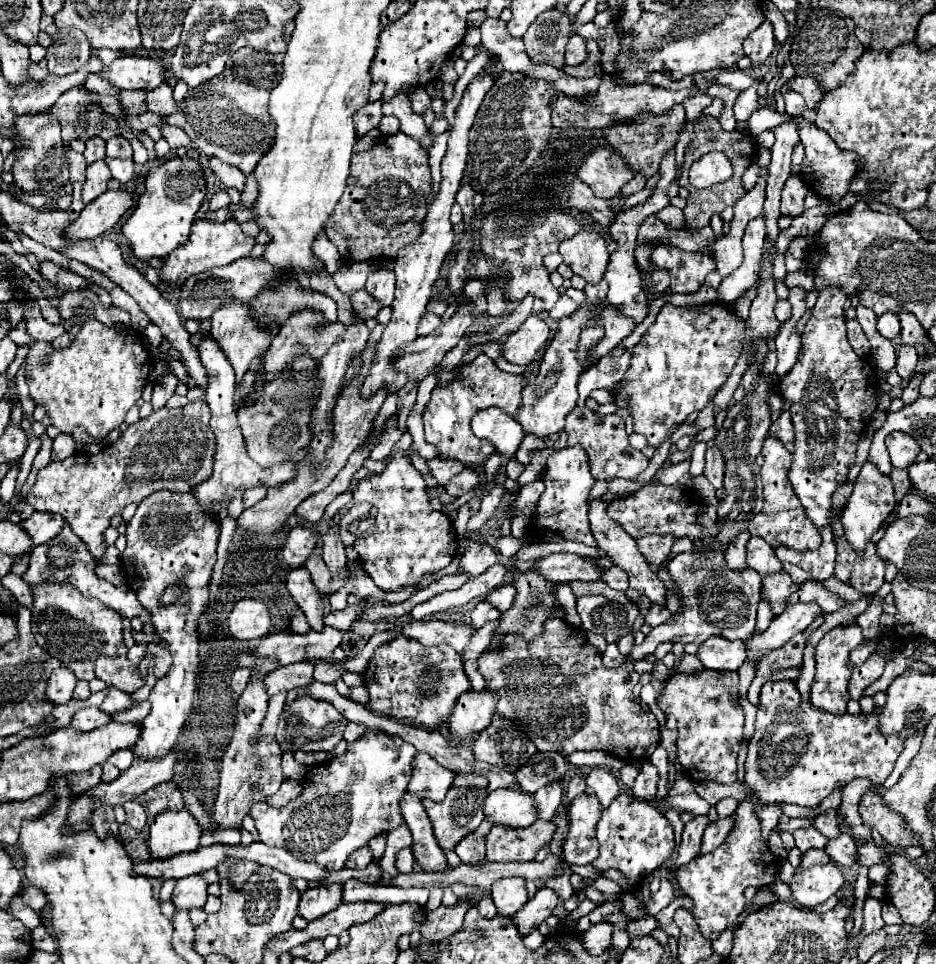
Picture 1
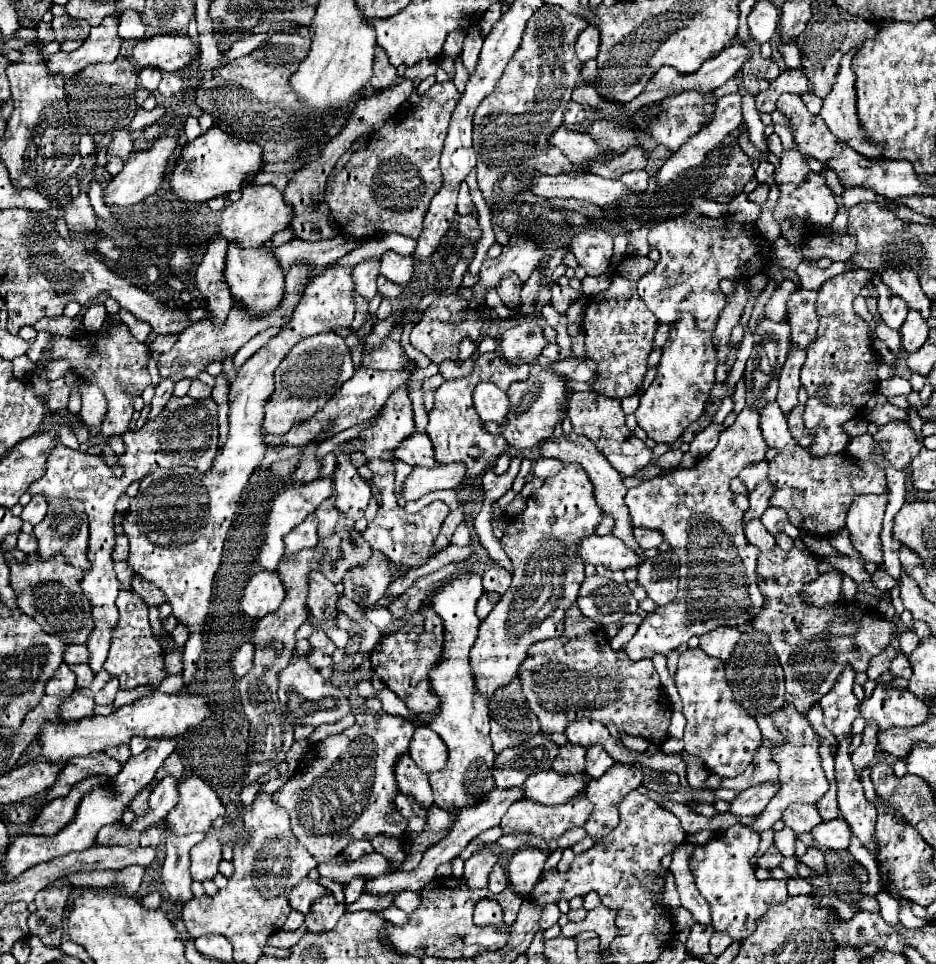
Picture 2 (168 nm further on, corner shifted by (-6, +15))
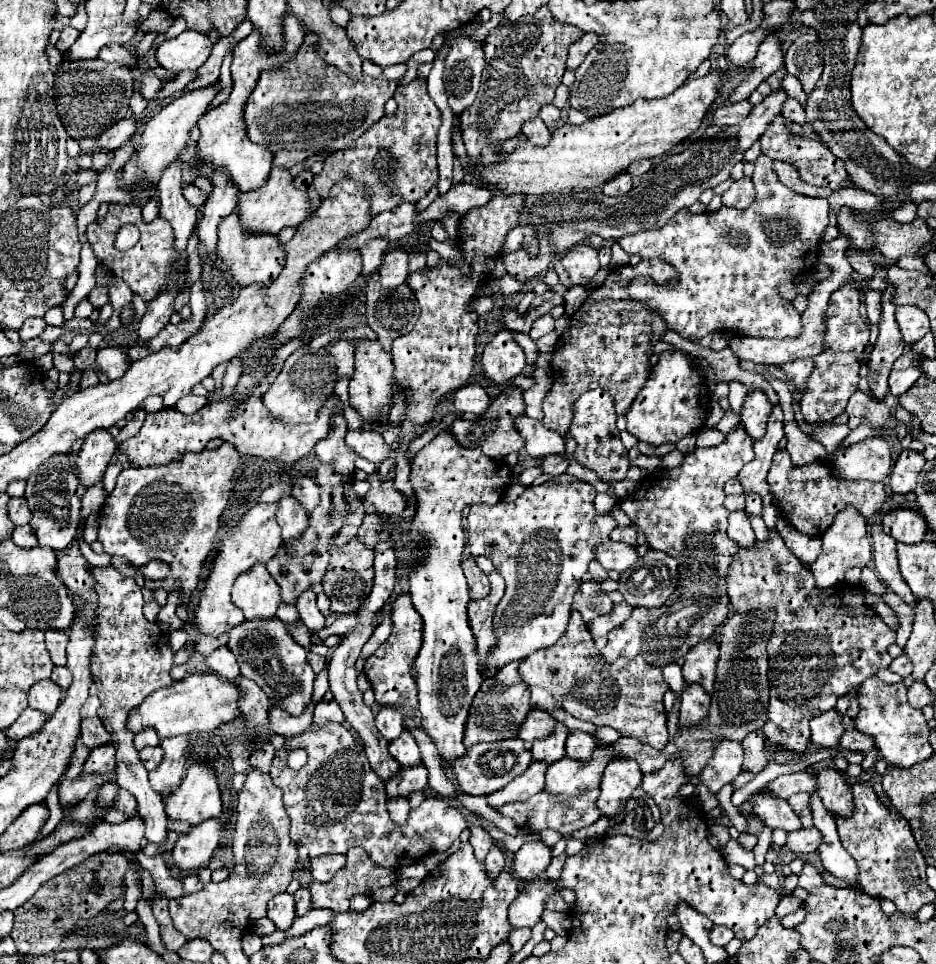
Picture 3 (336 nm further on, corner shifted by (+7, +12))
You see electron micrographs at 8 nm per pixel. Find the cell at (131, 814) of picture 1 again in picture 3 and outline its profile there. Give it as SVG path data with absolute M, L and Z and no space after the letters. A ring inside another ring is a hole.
M118 790L116 800L114 800L114 808L118 808L124 814L136 812L136 798L128 790Z

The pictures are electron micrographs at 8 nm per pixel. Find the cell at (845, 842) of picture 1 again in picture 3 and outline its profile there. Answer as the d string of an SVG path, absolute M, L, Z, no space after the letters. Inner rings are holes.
M808 828L808 830L796 830L788 834L786 840L786 848L794 854L810 854L816 852L818 846L822 842L822 836L816 828Z

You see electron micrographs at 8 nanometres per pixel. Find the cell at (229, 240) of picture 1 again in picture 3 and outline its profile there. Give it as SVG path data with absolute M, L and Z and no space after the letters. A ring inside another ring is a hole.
M274 166L268 182L262 188L240 194L240 202L238 202L236 210L240 214L240 222L242 222L244 230L276 234L284 226L298 226L304 220L308 220L312 216L312 202L310 202L306 190L300 190L294 184L294 176L288 172L288 168Z

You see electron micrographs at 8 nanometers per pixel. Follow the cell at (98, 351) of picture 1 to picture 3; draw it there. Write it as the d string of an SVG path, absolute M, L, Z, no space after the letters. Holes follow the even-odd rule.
M106 430L92 432L92 436L86 436L76 460L78 478L86 488L102 480L104 470L110 464L110 458L114 456L114 452L116 452L116 442Z

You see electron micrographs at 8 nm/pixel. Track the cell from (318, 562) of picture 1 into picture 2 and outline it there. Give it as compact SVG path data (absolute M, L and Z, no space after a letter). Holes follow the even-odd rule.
M323 501L317 511L315 511L317 519L319 519L319 527L317 527L317 533L319 537L331 537L333 531L335 531L335 525L337 525L337 519L339 519L339 513L335 509L335 505L331 501Z

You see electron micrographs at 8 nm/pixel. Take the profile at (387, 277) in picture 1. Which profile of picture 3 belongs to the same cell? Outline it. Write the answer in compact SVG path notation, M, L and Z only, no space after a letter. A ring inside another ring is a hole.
M402 248L390 250L384 256L378 272L380 272L380 284L384 288L396 288L398 284L404 284L410 274L408 272L408 254Z

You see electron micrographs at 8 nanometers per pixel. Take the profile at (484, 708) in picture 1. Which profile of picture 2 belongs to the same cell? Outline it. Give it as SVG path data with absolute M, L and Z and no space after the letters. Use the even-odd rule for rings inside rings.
M565 463L565 467L553 479L545 479L545 483L535 491L535 495L527 499L527 509L519 517L501 521L501 529L505 531L501 547L513 563L513 585L503 593L501 601L493 607L493 613L489 613L481 621L477 641L469 653L469 665L475 677L475 693L479 697L491 701L497 689L509 685L509 681L517 677L517 669L527 657L527 649L533 641L559 637L563 633L565 609L569 609L569 605L577 601L579 587L585 579L585 563L577 557L577 541L581 541L581 537L593 535L601 519L603 513L595 503L593 485L585 469L581 469L581 465L577 463Z

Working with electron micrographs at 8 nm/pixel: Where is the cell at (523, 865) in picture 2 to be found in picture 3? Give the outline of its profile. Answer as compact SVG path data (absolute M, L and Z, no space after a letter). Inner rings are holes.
M528 842L524 844L512 862L514 876L520 880L534 880L538 878L552 860L552 848L544 842Z

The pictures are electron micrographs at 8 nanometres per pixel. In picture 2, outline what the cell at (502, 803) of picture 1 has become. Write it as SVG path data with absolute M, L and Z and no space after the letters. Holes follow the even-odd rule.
M549 769L529 775L521 785L521 789L523 789L523 799L527 801L539 805L561 805L567 803L575 793L583 791L585 785L583 785L583 773L565 777Z

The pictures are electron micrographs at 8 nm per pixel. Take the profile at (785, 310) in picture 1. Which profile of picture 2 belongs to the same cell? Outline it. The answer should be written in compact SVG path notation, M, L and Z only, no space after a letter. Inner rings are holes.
M795 289L787 299L791 343L801 345L801 349L807 349L809 341L813 341L817 331L815 299L817 299L817 291L807 291L807 289Z

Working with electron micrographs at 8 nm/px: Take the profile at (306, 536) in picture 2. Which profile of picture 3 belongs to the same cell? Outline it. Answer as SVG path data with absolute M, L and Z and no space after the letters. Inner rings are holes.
M282 496L278 502L276 520L282 528L282 538L290 540L308 528L308 512L294 496Z

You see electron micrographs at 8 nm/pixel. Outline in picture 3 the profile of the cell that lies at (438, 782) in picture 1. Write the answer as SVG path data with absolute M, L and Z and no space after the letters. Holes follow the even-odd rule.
M404 730L396 740L392 740L388 744L388 752L392 754L392 758L396 762L400 762L402 766L414 766L420 762L420 750L418 750L418 744L414 740L414 736Z

